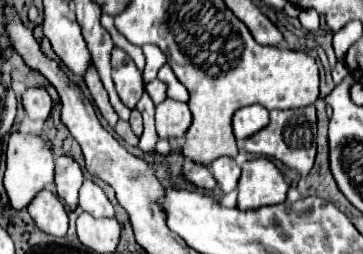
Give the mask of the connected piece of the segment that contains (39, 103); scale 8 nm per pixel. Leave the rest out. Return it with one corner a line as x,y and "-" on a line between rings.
27,88
23,92
23,108
31,120
45,120
51,112
51,96
45,88

